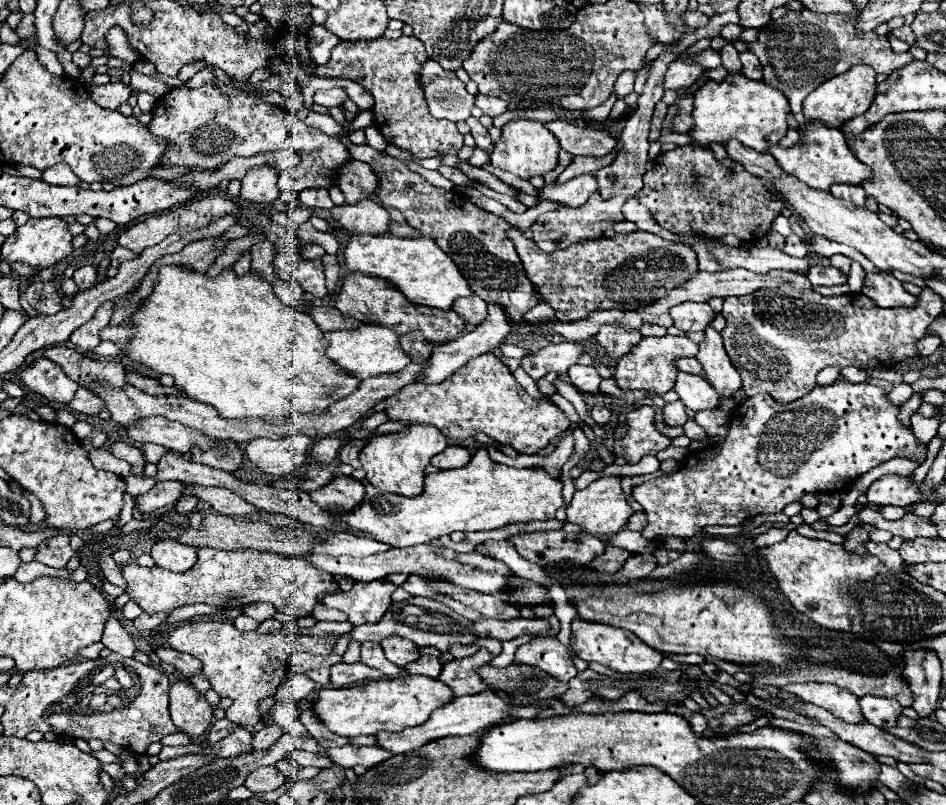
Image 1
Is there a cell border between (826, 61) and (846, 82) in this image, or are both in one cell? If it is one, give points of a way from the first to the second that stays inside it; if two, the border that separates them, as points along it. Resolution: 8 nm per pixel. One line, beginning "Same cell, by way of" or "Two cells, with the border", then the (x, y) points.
Two cells, with the border (805, 118), (802, 110), (805, 97), (811, 91), (817, 89), (821, 83), (832, 79), (835, 75), (848, 71), (855, 65), (869, 65), (878, 74)

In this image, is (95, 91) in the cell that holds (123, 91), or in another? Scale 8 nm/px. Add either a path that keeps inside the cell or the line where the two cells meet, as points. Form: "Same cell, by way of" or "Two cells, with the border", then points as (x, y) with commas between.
Same cell, by way of (109, 93)

